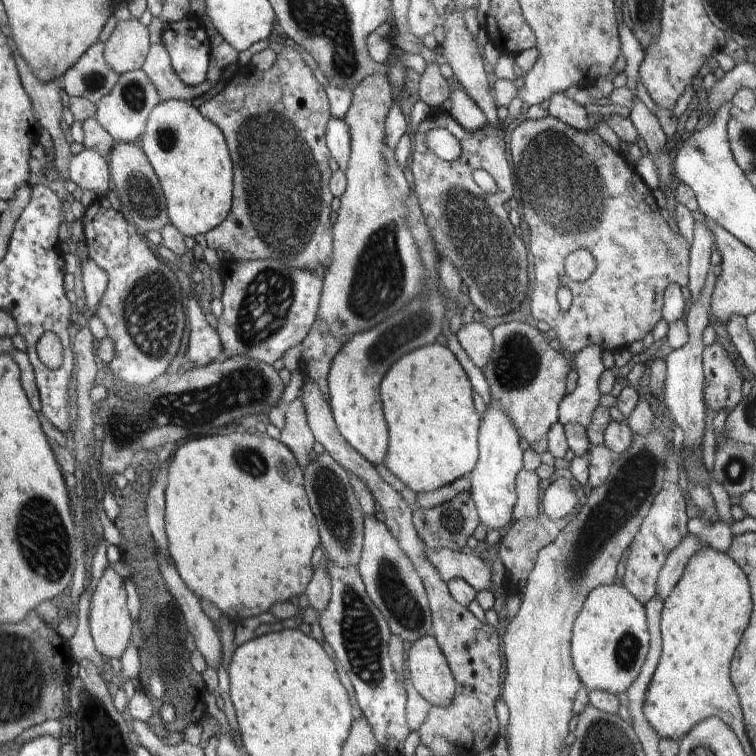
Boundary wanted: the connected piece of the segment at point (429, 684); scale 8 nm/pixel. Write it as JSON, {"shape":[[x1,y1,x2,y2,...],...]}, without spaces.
{"shape":[[433,636,415,640,407,655,407,679,422,698,431,705,447,707,452,704,456,681]]}

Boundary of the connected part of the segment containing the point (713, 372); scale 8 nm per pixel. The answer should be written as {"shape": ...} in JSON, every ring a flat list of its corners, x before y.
{"shape":[[715,342,702,353,705,376,704,398,706,404,717,412,727,408,729,412,741,401,744,379,736,370,725,347]]}

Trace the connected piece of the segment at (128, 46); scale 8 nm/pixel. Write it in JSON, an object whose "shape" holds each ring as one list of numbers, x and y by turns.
{"shape":[[133,16,118,21,104,43,104,60,119,76,140,69,151,47,147,26]]}

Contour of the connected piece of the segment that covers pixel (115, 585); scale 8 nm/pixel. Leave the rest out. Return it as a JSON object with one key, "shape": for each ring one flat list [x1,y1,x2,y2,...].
{"shape":[[111,564,103,570,92,594,89,618,91,635,97,651,109,658,120,657,131,641,133,620,127,607,125,580,112,569]]}

